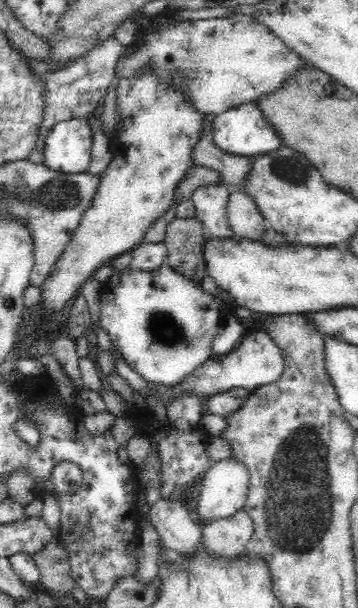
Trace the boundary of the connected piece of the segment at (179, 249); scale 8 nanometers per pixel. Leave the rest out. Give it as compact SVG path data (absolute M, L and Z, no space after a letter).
M174 218L166 226L163 243L167 248L166 261L178 273L194 282L204 278L204 255L202 255L203 225L194 218Z

